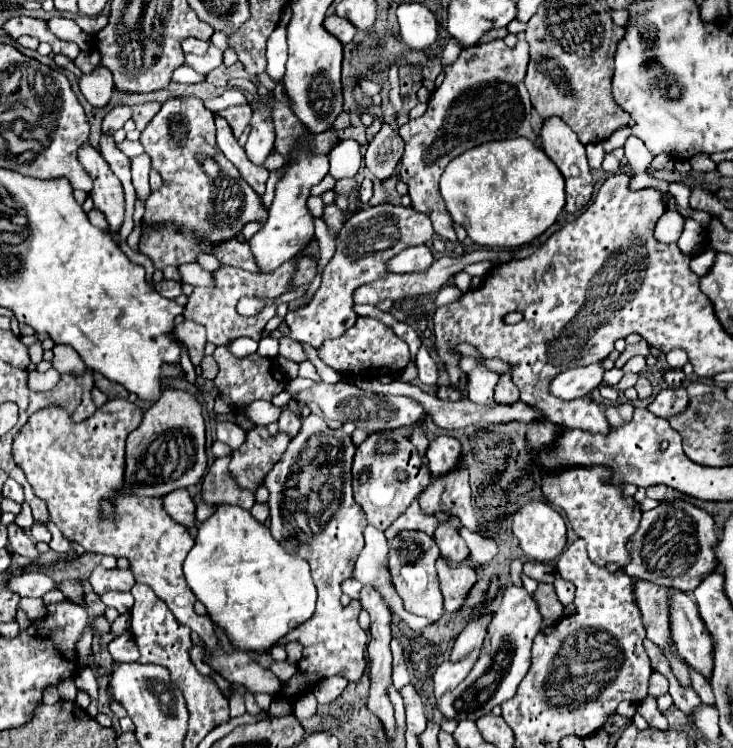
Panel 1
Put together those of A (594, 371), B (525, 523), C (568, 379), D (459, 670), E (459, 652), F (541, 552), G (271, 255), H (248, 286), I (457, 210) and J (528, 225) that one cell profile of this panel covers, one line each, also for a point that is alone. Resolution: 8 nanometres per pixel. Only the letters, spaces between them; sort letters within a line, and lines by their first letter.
A C
B F
D
E
G
H
I J

